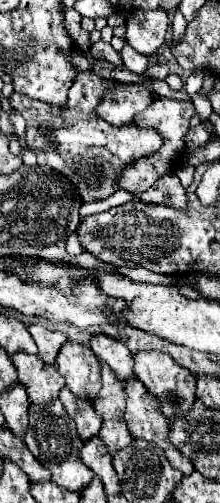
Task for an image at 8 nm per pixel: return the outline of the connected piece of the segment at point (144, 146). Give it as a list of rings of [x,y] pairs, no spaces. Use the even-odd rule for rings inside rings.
[[[92,70],[78,72],[64,108],[38,102],[28,96],[20,96],[16,102],[16,110],[20,110],[26,118],[24,142],[38,156],[38,164],[50,166],[52,170],[68,176],[68,180],[76,184],[76,190],[82,192],[84,202],[112,196],[116,192],[116,170],[120,172],[124,164],[130,164],[132,160],[148,156],[160,148],[160,136],[156,136],[150,128],[116,128],[100,120],[94,114],[94,106],[98,102],[98,76]],[[92,80],[96,80],[96,84],[92,84]]]

